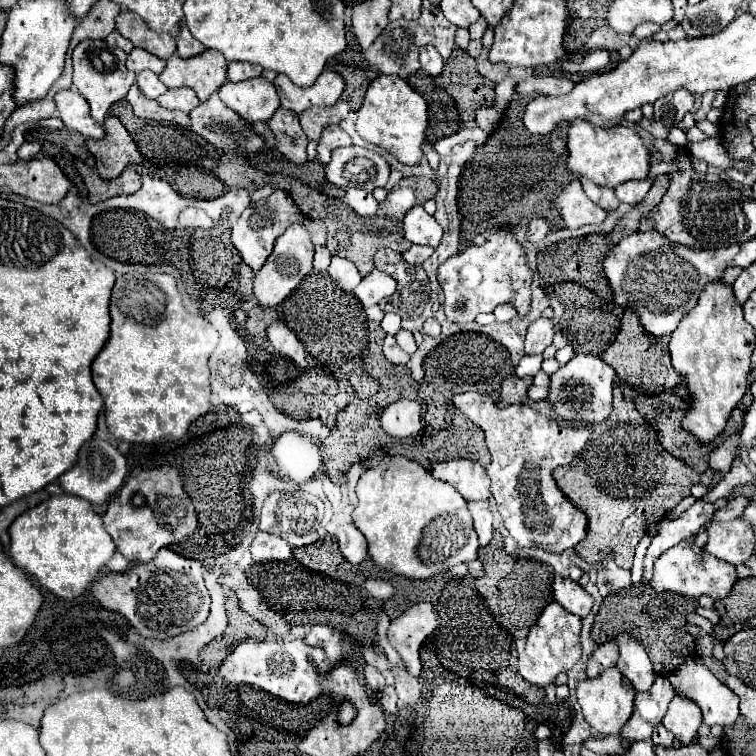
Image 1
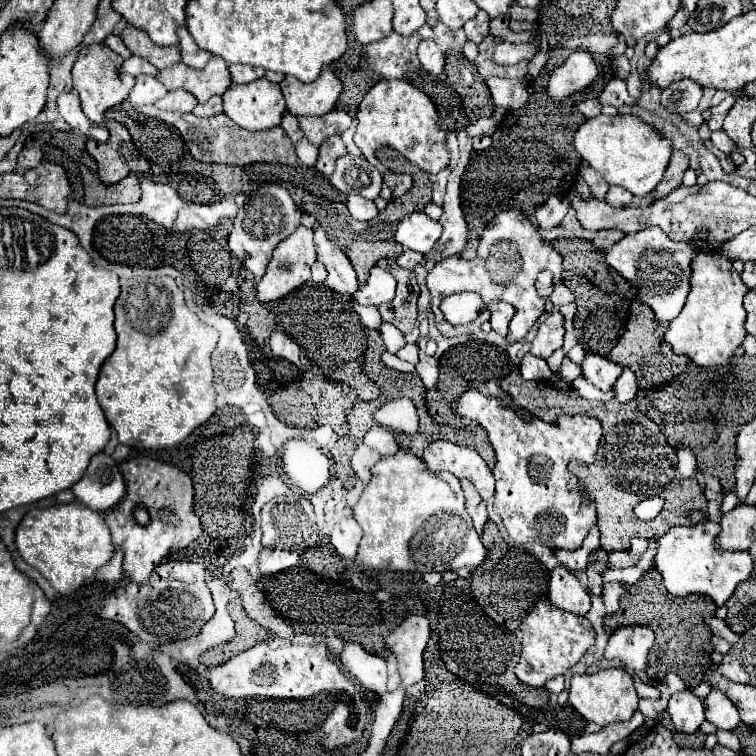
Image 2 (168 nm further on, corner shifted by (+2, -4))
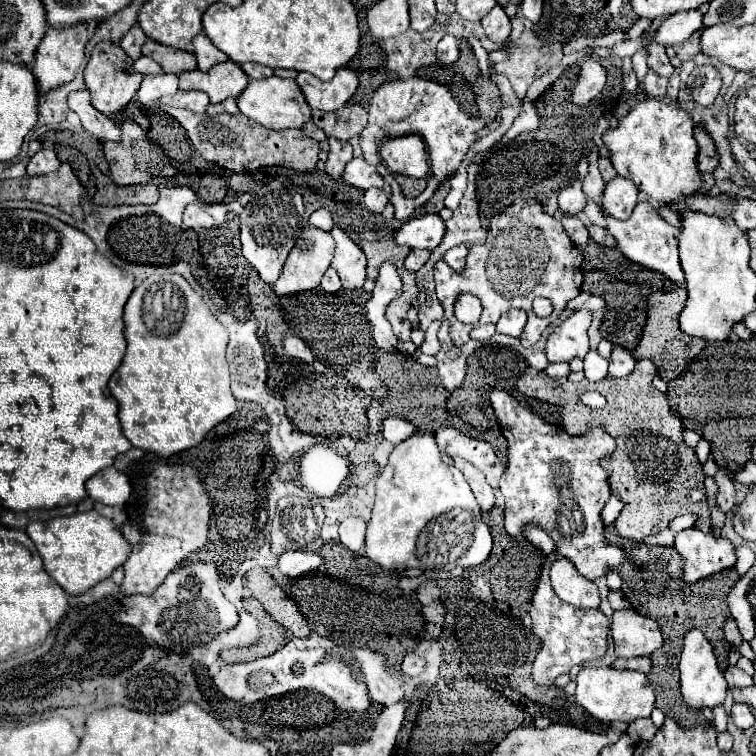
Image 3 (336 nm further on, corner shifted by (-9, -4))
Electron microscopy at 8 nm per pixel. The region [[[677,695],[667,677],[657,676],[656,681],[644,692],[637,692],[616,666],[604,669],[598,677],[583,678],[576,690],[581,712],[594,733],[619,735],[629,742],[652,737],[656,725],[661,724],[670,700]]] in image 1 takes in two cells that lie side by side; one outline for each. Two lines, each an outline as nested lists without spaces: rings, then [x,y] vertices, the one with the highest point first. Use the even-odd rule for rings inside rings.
[[[616,666],[604,669],[598,677],[583,678],[576,690],[577,703],[580,704],[585,721],[593,728],[594,733],[602,734],[602,736],[619,735],[622,726],[632,716],[636,693],[634,686],[628,679],[625,679]]]
[[[657,676],[647,691],[637,692],[632,716],[619,731],[621,739],[634,742],[651,738],[675,695],[677,694],[670,680],[662,676]]]

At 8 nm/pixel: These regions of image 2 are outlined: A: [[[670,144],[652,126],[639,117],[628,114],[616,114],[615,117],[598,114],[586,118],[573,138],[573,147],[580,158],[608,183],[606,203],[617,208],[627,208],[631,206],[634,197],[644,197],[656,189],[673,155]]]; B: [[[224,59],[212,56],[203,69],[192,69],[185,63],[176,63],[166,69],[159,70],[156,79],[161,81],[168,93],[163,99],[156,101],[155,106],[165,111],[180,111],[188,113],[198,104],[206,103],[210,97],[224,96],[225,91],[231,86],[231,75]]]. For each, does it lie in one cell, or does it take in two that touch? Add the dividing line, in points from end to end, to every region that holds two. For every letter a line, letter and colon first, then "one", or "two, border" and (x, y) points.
A: two, border (609, 186), (613, 184), (623, 186), (635, 196)
B: two, border (168, 90), (183, 88), (199, 103)

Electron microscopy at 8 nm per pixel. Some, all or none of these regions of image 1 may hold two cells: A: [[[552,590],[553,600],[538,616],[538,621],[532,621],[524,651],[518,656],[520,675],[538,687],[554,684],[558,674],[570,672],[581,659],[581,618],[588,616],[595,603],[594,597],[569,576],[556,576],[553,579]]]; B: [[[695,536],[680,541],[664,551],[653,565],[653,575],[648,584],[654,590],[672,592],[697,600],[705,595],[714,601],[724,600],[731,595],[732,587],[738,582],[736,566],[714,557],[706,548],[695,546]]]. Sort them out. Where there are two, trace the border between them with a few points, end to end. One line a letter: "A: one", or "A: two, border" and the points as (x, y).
A: two, border (553, 600), (567, 610), (580, 618)
B: one

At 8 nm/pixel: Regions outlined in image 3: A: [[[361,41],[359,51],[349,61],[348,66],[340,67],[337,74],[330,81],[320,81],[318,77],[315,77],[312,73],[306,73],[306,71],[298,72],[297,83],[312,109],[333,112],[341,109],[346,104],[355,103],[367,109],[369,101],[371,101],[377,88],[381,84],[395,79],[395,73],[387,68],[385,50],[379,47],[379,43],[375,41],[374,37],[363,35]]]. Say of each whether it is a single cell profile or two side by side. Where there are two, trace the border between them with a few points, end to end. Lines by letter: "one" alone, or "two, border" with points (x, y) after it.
A: two, border (347, 67), (357, 75), (358, 80), (358, 85), (348, 99), (348, 103)

